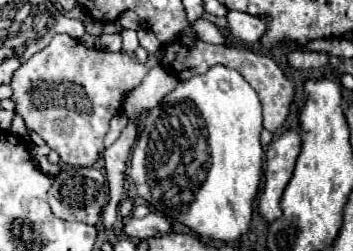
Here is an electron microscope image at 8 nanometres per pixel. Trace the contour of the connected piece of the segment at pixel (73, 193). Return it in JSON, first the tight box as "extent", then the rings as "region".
{"extent":[49,166,109,226],"region":[[[63,166],[61,174],[55,178],[51,190],[49,190],[49,206],[57,218],[69,220],[69,222],[85,222],[91,226],[97,226],[101,220],[101,210],[109,202],[109,186],[107,176],[95,168],[73,168]]]}

